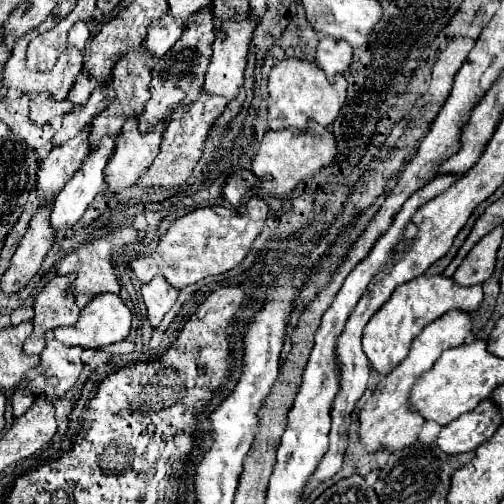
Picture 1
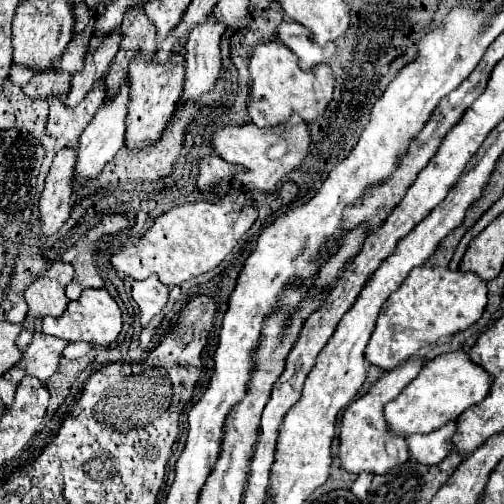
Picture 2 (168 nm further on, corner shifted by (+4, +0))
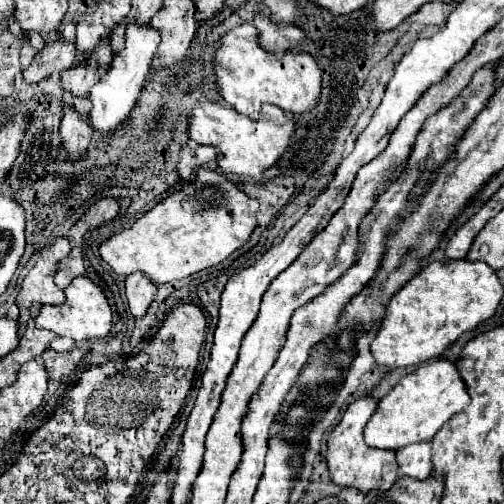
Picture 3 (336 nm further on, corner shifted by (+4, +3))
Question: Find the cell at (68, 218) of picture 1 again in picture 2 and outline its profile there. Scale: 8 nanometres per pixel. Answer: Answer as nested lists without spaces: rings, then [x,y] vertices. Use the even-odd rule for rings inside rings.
[[[128,79],[120,85],[118,93],[102,103],[92,119],[92,123],[84,129],[82,137],[80,137],[80,147],[78,147],[78,161],[76,161],[76,171],[74,171],[74,179],[78,183],[84,183],[86,179],[96,177],[104,165],[122,149],[124,145],[124,131],[126,131],[126,115],[128,115],[128,101],[130,101],[130,87],[128,87]]]

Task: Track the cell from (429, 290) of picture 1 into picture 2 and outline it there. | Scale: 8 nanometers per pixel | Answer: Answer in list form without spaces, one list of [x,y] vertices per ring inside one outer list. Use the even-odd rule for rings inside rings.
[[[416,267],[400,289],[384,303],[366,347],[366,359],[384,371],[396,369],[400,363],[418,355],[420,349],[436,345],[442,337],[460,333],[474,325],[482,317],[486,303],[488,287],[476,273],[442,267]]]

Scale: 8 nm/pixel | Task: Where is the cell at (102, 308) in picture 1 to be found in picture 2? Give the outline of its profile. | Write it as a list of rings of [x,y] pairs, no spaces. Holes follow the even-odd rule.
[[[84,289],[78,301],[70,301],[60,317],[44,317],[42,331],[66,341],[86,341],[92,345],[110,345],[122,329],[122,313],[118,303],[106,289]]]

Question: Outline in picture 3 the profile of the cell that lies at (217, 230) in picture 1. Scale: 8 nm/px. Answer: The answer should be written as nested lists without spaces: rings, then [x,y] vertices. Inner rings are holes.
[[[196,178],[196,194],[186,196],[176,192],[158,202],[130,228],[106,240],[100,246],[100,256],[116,274],[126,276],[128,308],[136,318],[142,318],[156,298],[158,288],[154,284],[166,284],[192,276],[204,268],[220,264],[236,248],[240,248],[256,228],[256,210],[258,200],[248,198],[232,182],[198,184]]]

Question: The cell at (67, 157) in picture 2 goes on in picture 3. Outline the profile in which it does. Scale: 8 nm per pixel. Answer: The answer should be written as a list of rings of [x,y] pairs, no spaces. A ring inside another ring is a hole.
[[[66,108],[60,122],[62,148],[66,150],[66,162],[74,164],[86,156],[86,148],[92,138],[92,128],[86,120],[80,120],[80,114],[74,108]]]

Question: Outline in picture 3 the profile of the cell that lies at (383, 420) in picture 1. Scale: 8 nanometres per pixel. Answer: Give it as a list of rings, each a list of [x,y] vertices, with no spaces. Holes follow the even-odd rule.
[[[362,396],[356,402],[352,402],[342,420],[334,426],[332,434],[328,436],[328,470],[330,478],[340,484],[340,486],[354,486],[360,492],[370,492],[372,488],[376,490],[388,490],[392,482],[398,478],[398,464],[396,464],[396,452],[394,450],[382,450],[382,448],[372,448],[364,442],[364,426],[372,418],[372,414],[378,408],[378,398],[374,396]]]

